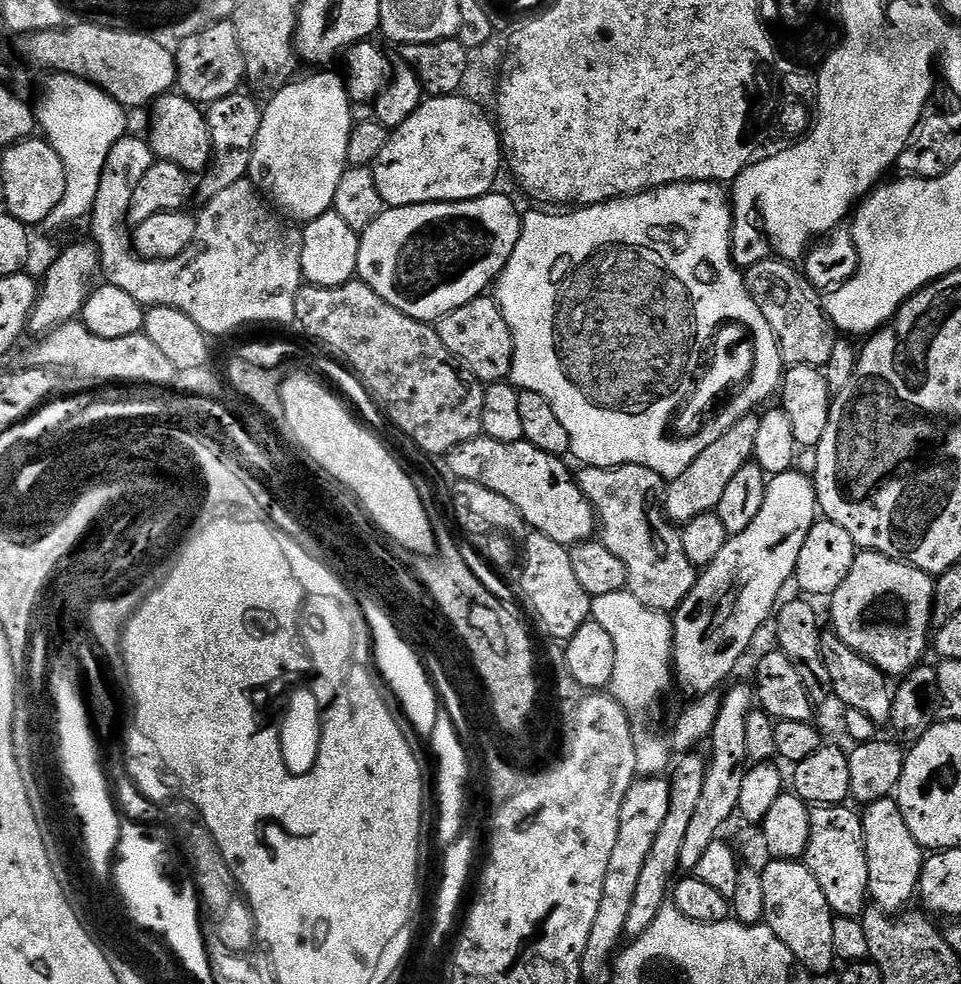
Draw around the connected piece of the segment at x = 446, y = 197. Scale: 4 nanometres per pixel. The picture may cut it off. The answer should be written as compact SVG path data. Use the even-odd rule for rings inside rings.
M461 94L434 96L425 99L402 126L391 129L382 154L370 165L385 205L453 204L489 195L500 168L502 172L502 149L497 125L484 111Z

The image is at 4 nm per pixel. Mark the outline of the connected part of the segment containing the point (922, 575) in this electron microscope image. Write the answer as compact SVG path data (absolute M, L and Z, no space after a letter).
M863 550L857 551L854 558L854 566L850 566L850 574L846 574L846 582L842 582L842 586L838 586L838 590L832 593L830 603L832 603L832 624L830 624L831 631L838 634L838 638L842 638L842 642L846 642L846 646L850 646L850 650L857 652L862 658L866 658L873 664L879 672L884 673L889 678L903 678L904 675L911 668L916 667L925 659L924 651L929 651L930 637L934 632L934 625L932 623L932 599L936 593L936 585L933 577L927 572L918 570L913 564L907 564L901 560L895 560L889 556L883 556L877 552L866 552Z

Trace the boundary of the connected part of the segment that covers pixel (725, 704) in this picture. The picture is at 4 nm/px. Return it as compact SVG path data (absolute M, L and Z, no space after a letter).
M736 684L728 693L723 693L718 710L718 718L714 722L714 730L710 737L712 756L708 760L706 782L702 784L702 795L698 798L698 806L694 806L694 818L690 827L686 829L686 839L682 841L680 855L680 872L695 873L698 861L710 842L714 842L721 835L724 823L738 812L738 797L742 791L742 781L746 778L750 761L746 754L746 718L750 718L754 707L754 692L751 687Z

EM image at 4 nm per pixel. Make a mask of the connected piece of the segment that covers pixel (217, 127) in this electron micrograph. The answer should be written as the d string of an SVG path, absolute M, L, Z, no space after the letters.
M238 91L218 102L207 105L206 115L208 117L208 133L212 143L212 158L206 171L198 180L199 195L201 192L204 198L222 194L222 190L226 190L226 186L234 186L234 182L248 176L248 167L254 154L254 142L258 138L260 129L262 104L254 97L247 96L246 92Z

